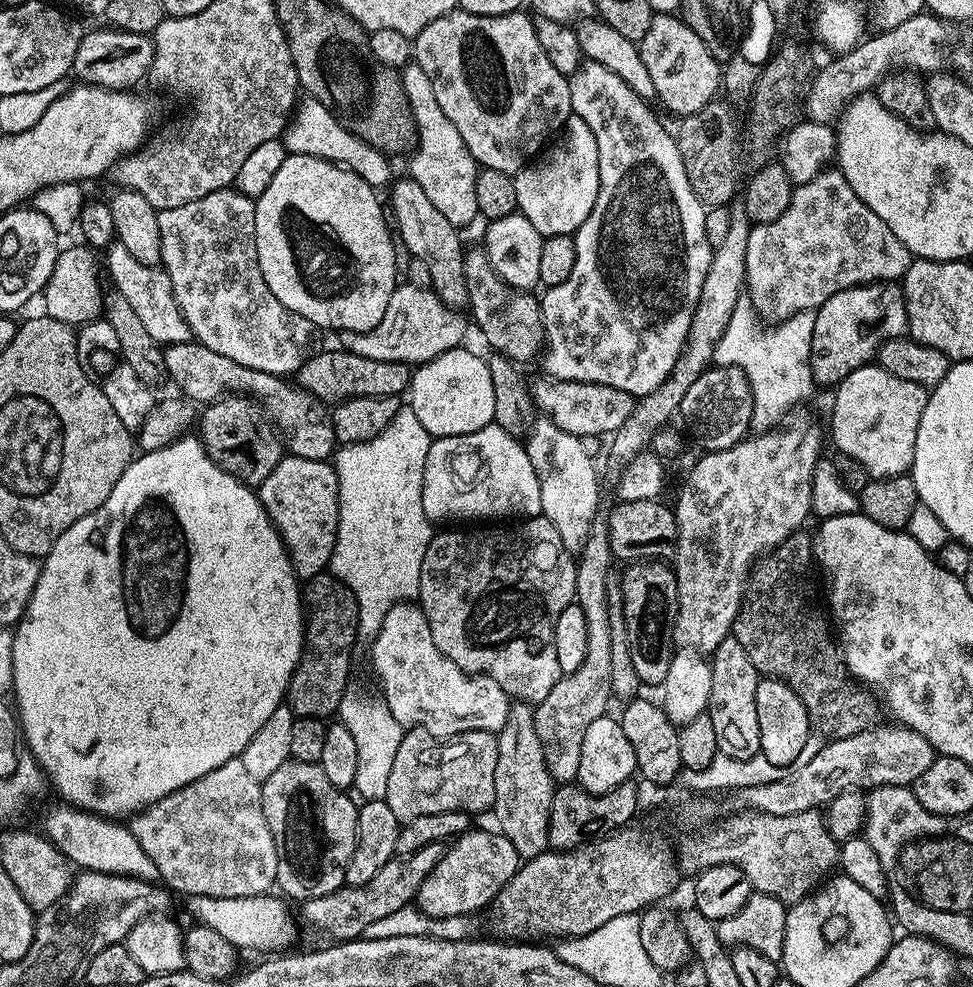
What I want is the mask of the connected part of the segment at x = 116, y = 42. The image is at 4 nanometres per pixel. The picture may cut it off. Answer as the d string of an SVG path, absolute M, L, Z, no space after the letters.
M103 26L97 32L85 31L78 42L78 54L74 54L74 66L71 75L77 76L80 84L93 84L109 90L132 90L140 79L147 77L154 62L154 46L151 35L143 32L121 32L118 28Z

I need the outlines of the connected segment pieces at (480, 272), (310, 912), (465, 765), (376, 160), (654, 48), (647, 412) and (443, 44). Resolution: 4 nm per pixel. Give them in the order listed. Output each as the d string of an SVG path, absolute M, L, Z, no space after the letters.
M469 247L464 254L464 277L466 278L466 290L468 291L467 311L470 315L471 323L480 327L480 332L484 335L486 343L492 347L499 355L505 356L507 360L523 362L523 360L532 360L541 355L544 346L544 323L540 313L540 302L537 297L528 290L517 290L504 283L500 277L489 265L488 254L483 247Z
M431 844L430 846L422 846L422 850L409 856L395 855L390 862L386 862L386 866L382 866L382 870L378 870L378 874L374 874L374 878L370 878L370 882L366 882L366 886L354 886L353 888L345 886L334 890L334 894L326 894L322 898L303 901L299 905L299 919L303 923L305 920L314 931L329 936L327 939L332 942L361 939L364 936L366 926L371 926L373 922L382 922L382 918L390 918L390 914L409 907L415 901L422 882L426 882L426 874L430 874L430 870L434 870L434 866L438 866L445 851L444 844Z
M424 728L407 729L402 738L402 746L398 746L398 754L394 754L394 767L390 770L390 782L386 782L386 794L383 798L390 806L390 810L394 810L394 818L398 818L403 822L414 818L422 818L422 814L446 814L447 812L491 813L494 806L494 766L498 766L498 742L496 737L497 733L494 732L461 732L458 738L448 738L441 742Z
M303 97L297 103L280 139L289 155L306 154L307 156L322 157L333 164L340 164L344 168L358 173L367 184L375 188L382 188L382 185L386 186L391 183L392 168L387 161L389 160L387 155L368 143L362 142L356 135L350 134L330 114L322 102L318 102L312 97Z
M656 14L646 30L646 38L638 41L642 63L654 81L654 90L676 118L683 118L702 110L710 101L717 99L721 91L722 64L710 54L706 42L690 30L679 15Z
M737 198L730 205L730 227L722 246L718 246L712 254L710 270L706 270L706 282L702 282L702 294L698 306L694 310L694 318L690 326L688 341L684 353L678 358L670 378L658 386L650 394L639 397L634 414L611 437L612 449L608 456L612 459L613 469L619 470L629 464L640 452L651 445L653 437L659 429L669 423L673 415L679 413L682 398L686 398L686 390L694 386L696 379L713 363L716 356L716 343L730 322L730 314L734 306L742 299L745 289L744 274L746 272L746 242L750 238L753 225L744 213L743 199Z
M461 10L442 14L442 18L434 18L434 22L415 36L414 63L426 70L438 106L454 122L458 134L462 134L462 142L466 142L466 150L470 150L481 169L519 172L549 143L548 135L559 133L573 115L568 76L559 73L546 58L535 33L533 17L524 10L500 17L479 17Z

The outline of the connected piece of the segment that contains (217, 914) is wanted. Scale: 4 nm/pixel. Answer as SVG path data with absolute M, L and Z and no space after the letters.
M265 894L254 897L202 897L189 896L188 908L197 916L199 923L210 930L218 930L226 942L230 942L237 950L249 948L252 952L262 954L280 954L296 940L295 915L288 913L289 905L279 895Z

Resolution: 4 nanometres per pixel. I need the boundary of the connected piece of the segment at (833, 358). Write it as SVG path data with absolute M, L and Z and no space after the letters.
M881 282L878 284L859 284L853 288L834 294L823 306L815 309L814 338L810 338L810 366L817 385L835 386L854 370L873 363L881 346L888 340L899 340L908 331L908 315L904 305L904 290L899 283Z

